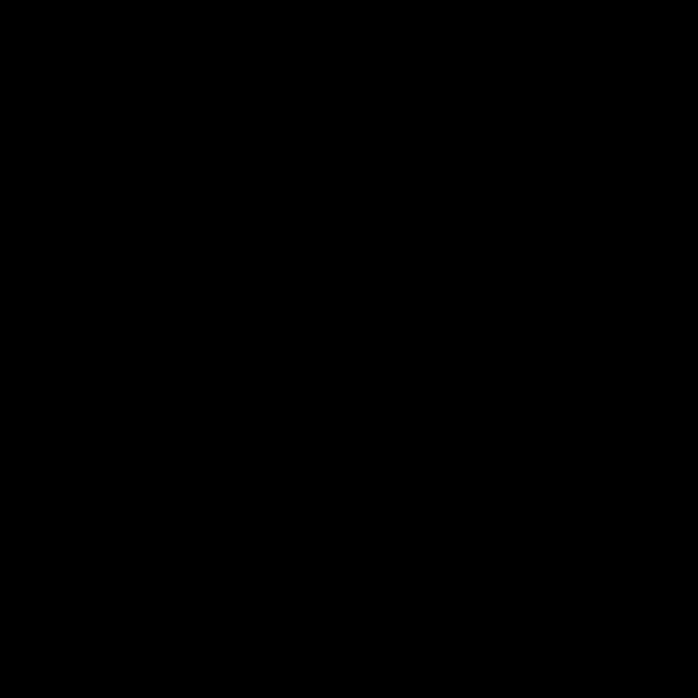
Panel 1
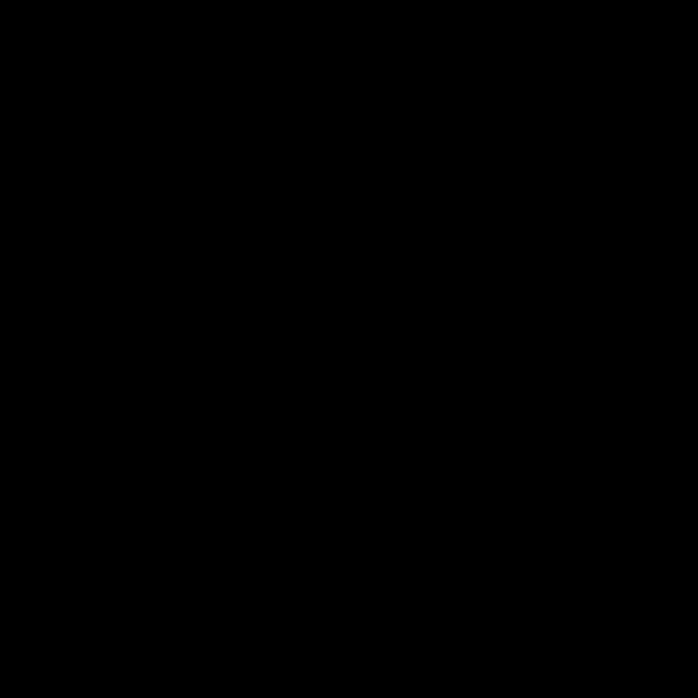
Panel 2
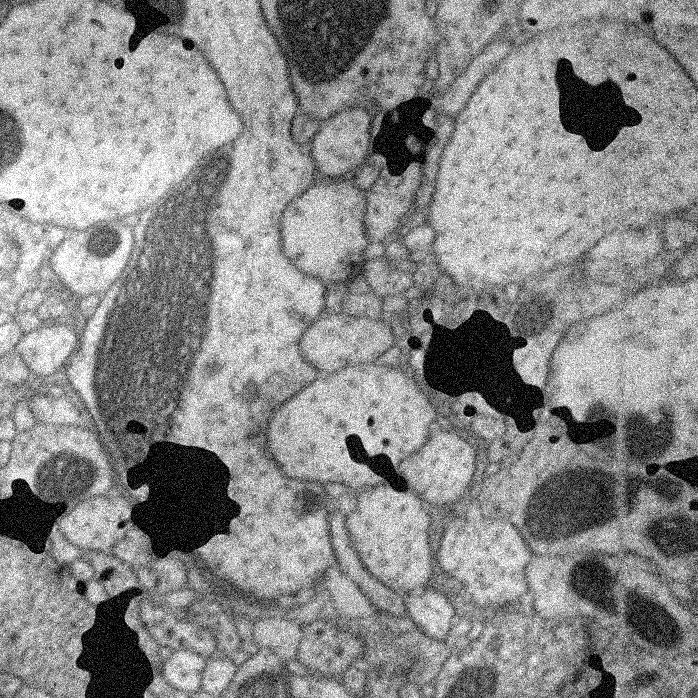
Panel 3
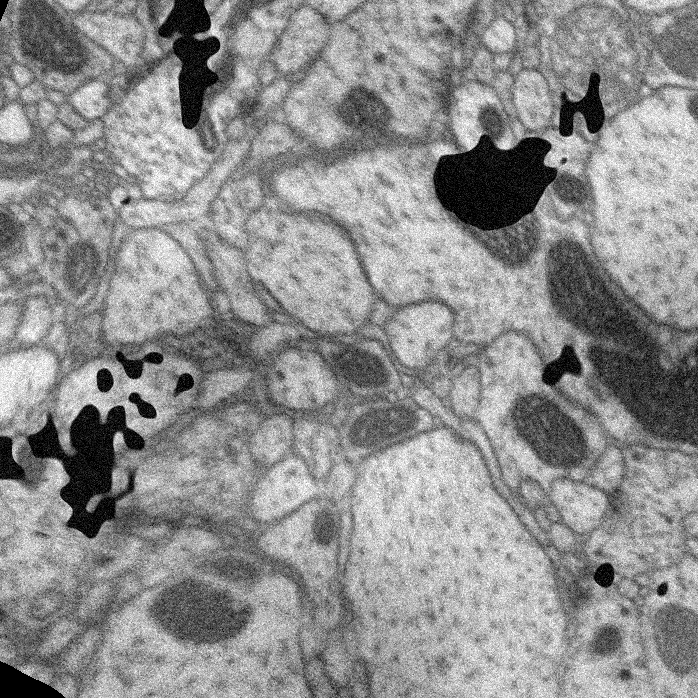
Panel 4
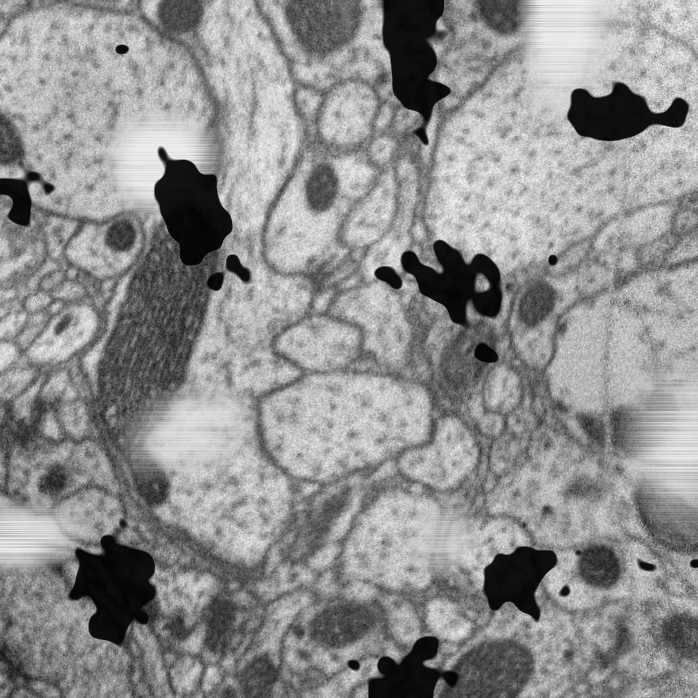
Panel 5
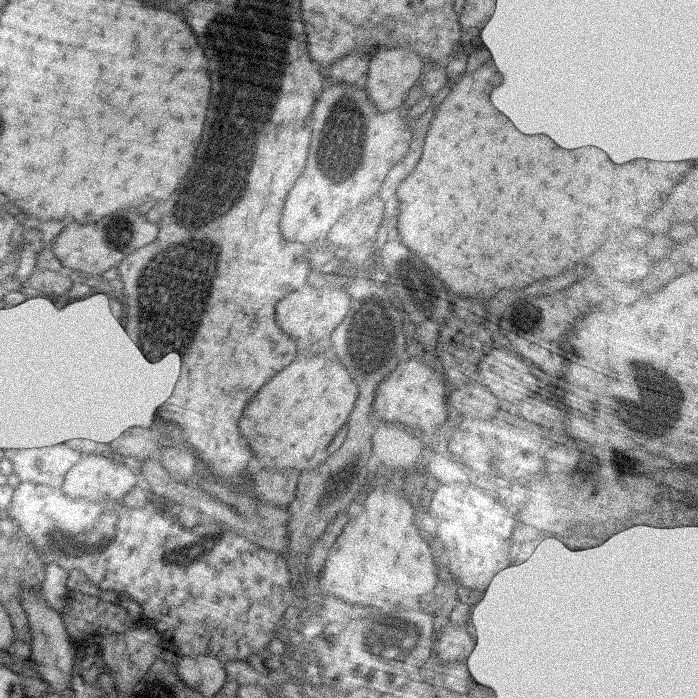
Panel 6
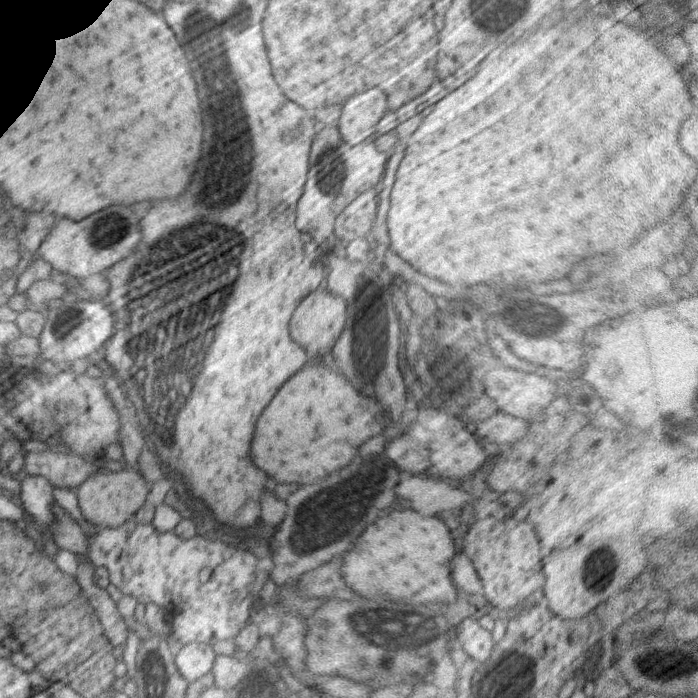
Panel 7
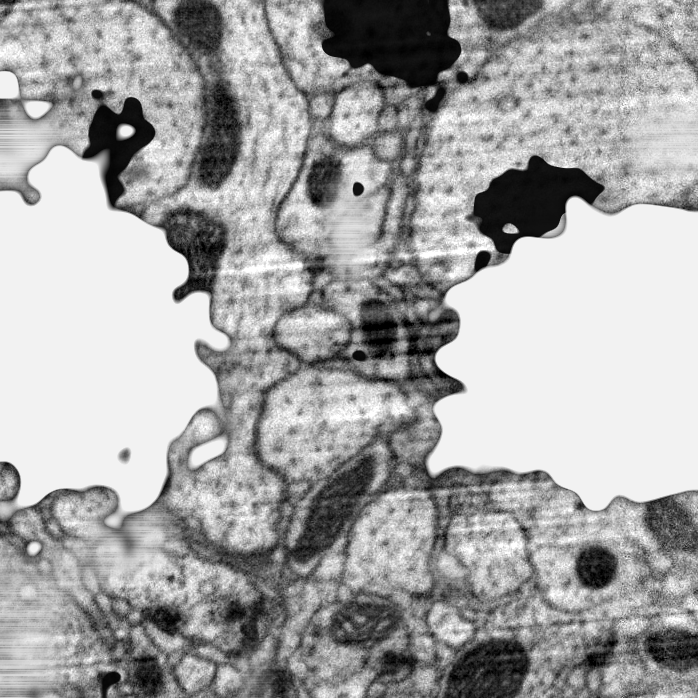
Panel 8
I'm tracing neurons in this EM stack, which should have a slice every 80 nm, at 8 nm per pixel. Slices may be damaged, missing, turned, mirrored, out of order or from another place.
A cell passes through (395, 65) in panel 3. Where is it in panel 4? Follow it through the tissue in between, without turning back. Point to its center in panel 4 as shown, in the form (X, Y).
(641, 535)

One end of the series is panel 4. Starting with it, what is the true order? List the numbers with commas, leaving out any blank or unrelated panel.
4, 6, 7, 8, 5, 3

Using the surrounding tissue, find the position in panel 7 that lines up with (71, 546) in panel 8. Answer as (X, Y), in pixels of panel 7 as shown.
(89, 540)

